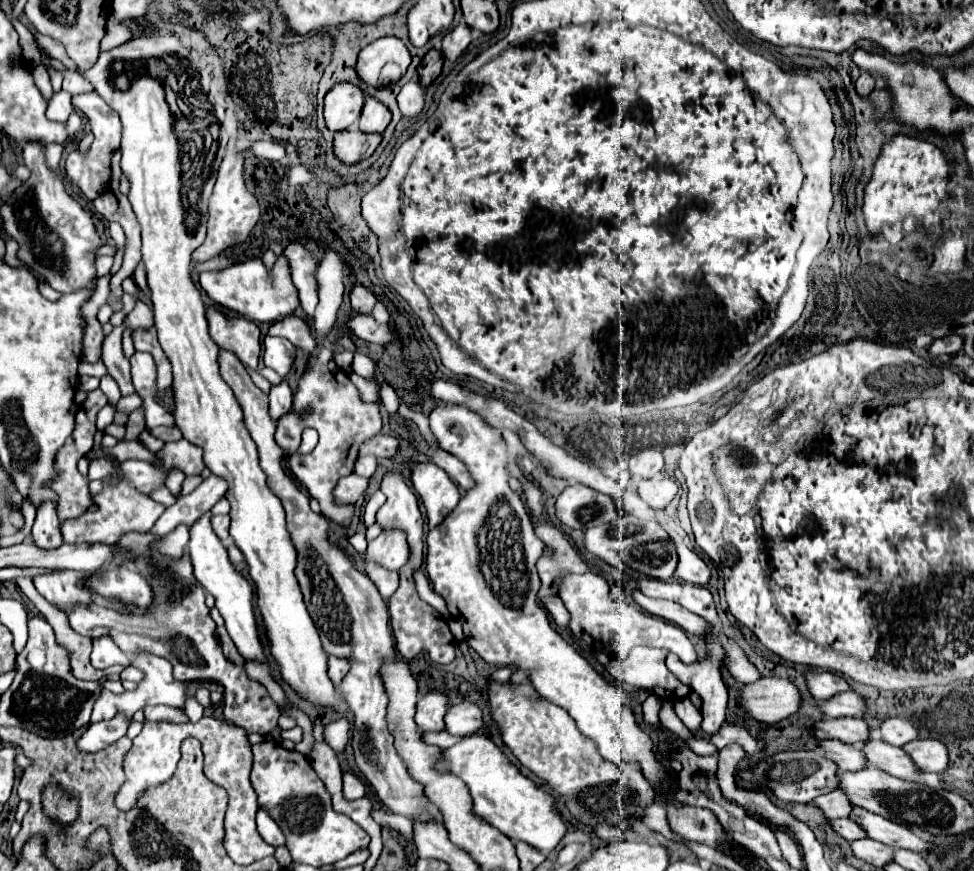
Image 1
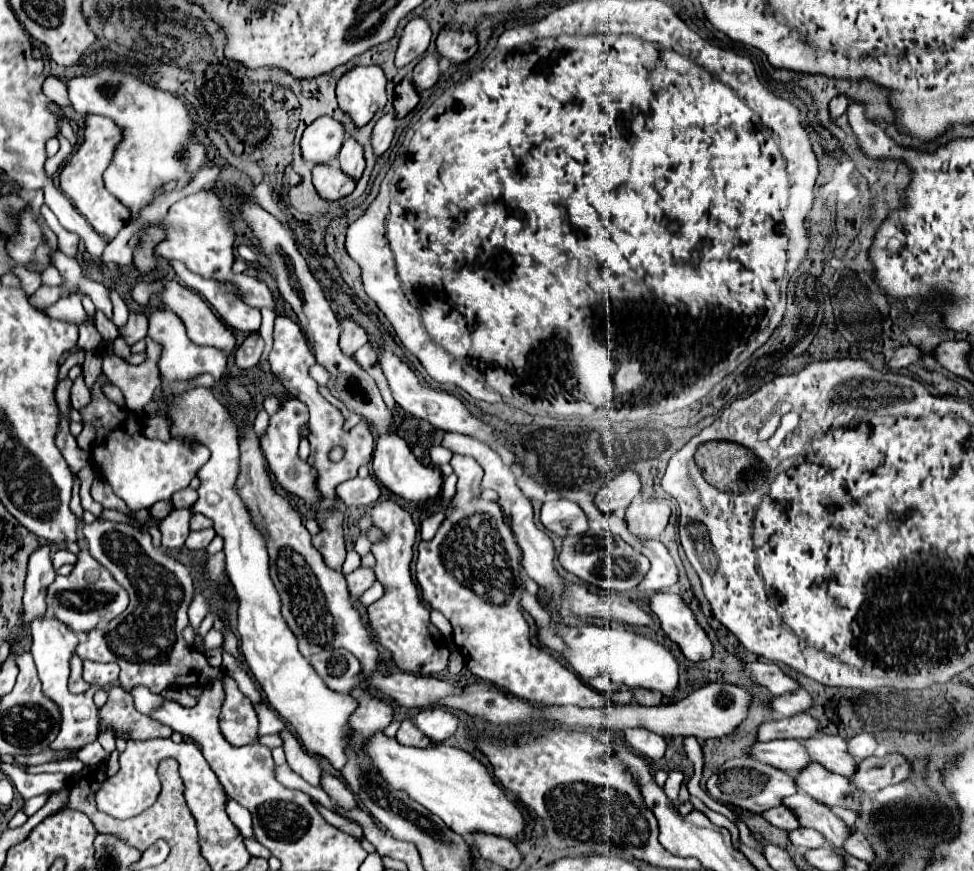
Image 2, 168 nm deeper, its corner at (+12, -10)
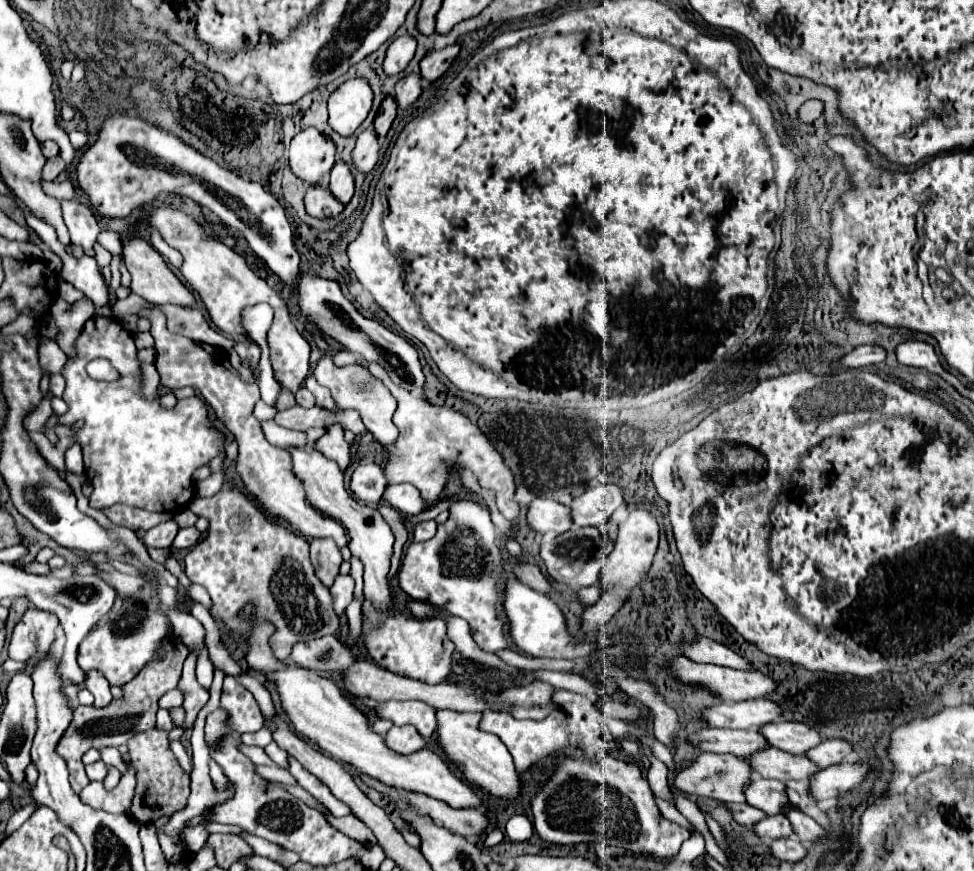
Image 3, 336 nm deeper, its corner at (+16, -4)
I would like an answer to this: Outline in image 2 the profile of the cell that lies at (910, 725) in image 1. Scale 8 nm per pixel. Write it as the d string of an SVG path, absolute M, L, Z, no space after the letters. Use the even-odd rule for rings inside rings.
M864 732L864 734L854 736L854 738L848 742L848 746L850 746L850 754L852 754L856 760L864 760L864 758L868 758L868 756L872 756L872 754L876 752L878 740L876 740L876 736Z

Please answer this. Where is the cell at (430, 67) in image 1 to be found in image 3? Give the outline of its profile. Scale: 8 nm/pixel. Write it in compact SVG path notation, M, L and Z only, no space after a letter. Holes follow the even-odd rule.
M388 96L388 98L382 100L382 104L376 112L376 118L374 118L376 136L386 136L386 132L390 130L394 118L396 118L396 104L394 104L394 98Z

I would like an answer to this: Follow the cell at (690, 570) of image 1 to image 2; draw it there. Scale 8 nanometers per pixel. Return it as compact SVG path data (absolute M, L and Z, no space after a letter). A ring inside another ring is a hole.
M636 540L630 542L636 550L640 550L644 556L650 558L650 572L640 584L640 590L646 592L658 592L674 586L678 582L678 568L674 558L670 556L668 548L660 540Z

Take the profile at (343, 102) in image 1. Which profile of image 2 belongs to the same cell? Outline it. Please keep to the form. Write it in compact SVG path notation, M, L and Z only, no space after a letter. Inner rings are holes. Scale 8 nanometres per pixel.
M320 116L302 134L302 156L312 164L332 162L336 152L342 148L344 138L346 134L342 122L332 116Z

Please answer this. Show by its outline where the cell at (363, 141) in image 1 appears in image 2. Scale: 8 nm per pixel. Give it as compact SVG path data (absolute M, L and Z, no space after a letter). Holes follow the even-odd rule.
M338 164L314 166L312 176L314 176L314 186L318 194L326 200L340 200L356 188L356 180L348 180L348 176L340 172Z

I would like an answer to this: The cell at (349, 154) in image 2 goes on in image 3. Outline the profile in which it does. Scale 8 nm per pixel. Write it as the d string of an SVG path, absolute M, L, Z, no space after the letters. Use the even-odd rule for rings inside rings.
M336 162L332 172L330 172L330 184L328 184L330 192L334 194L336 200L340 200L342 204L348 204L352 200L354 194L354 178L350 174L350 166L344 162Z

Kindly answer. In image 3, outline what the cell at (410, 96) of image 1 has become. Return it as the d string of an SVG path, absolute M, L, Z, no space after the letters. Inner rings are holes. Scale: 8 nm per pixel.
M370 126L368 130L364 130L358 136L356 146L352 150L352 164L354 164L354 168L358 168L362 174L368 174L378 162L378 150L380 150L378 136L374 134L374 130Z

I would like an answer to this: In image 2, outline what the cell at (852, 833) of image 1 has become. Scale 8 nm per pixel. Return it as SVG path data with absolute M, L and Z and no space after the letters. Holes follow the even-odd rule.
M798 828L788 832L792 844L796 846L804 846L804 848L822 848L822 846L830 846L828 840L824 840L824 836L820 836L820 832L816 830L808 830L808 828Z

